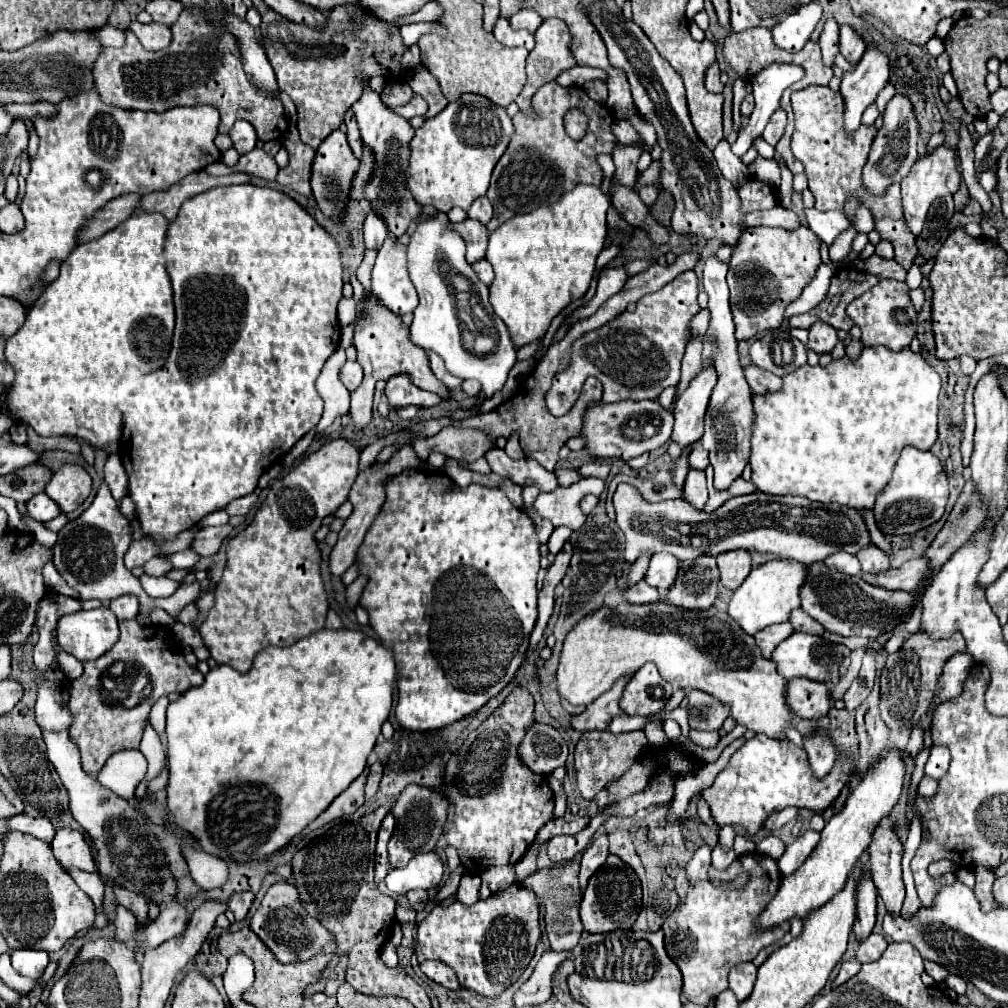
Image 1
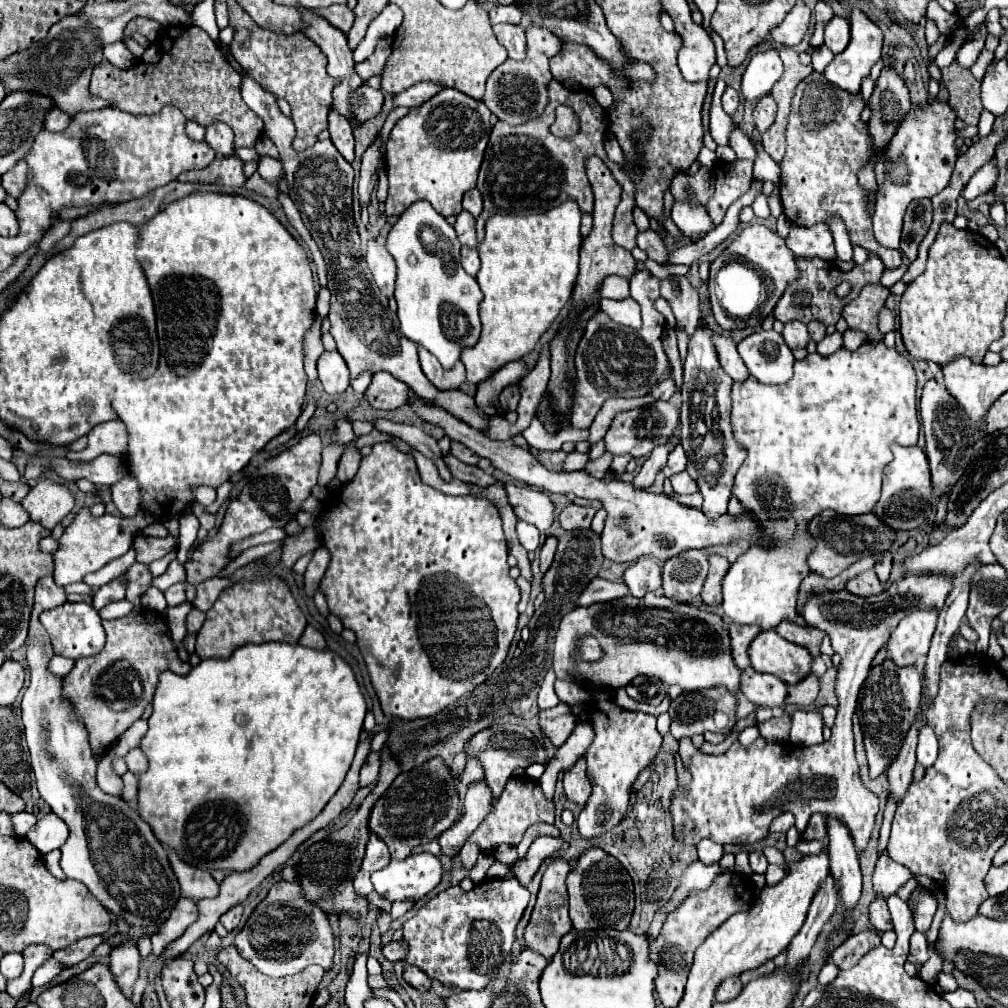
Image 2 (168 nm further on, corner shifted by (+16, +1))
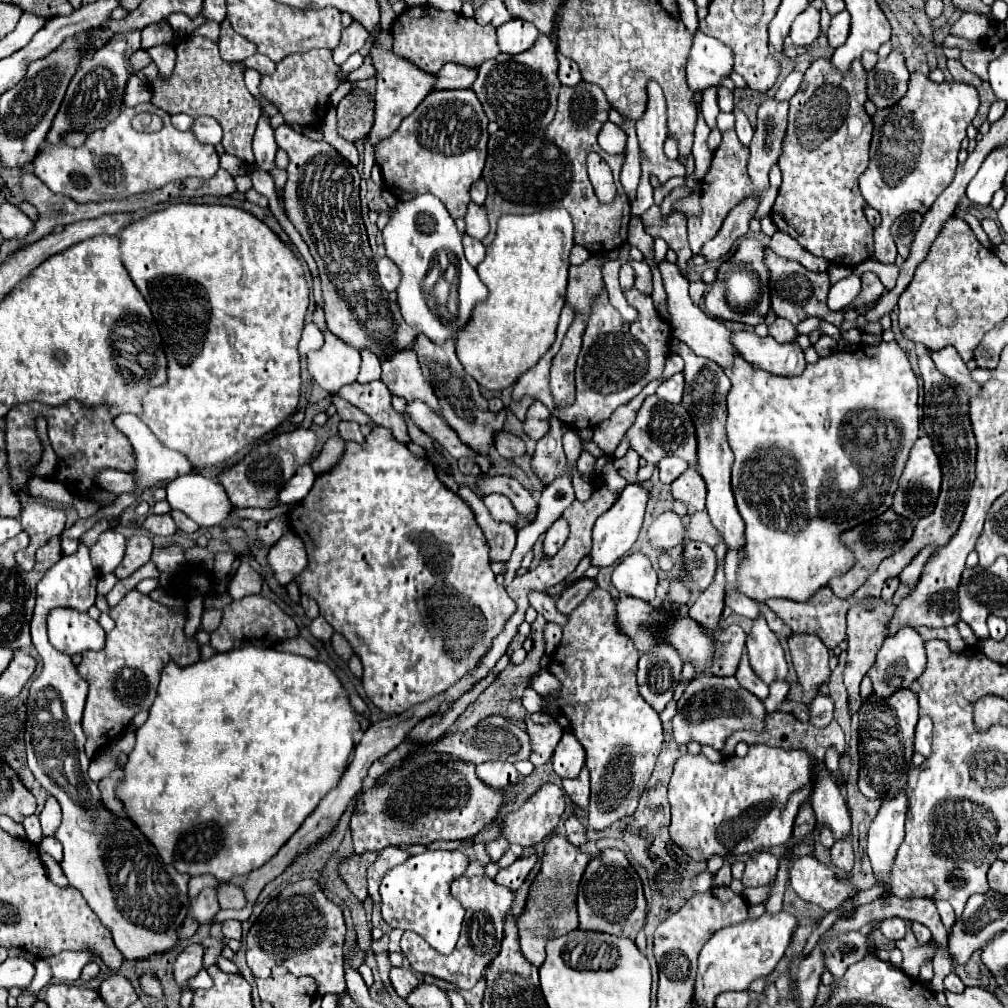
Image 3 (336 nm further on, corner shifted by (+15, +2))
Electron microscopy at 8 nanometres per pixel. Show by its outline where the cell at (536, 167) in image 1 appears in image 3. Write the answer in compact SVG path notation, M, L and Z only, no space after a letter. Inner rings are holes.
M581 81L575 87L561 87L559 89L559 109L555 113L555 119L539 133L507 133L503 129L499 129L497 133L493 133L489 137L489 155L487 155L487 163L483 169L483 179L489 187L489 195L485 201L485 209L489 215L489 223L491 223L491 231L489 235L483 239L483 245L491 245L493 237L495 237L495 225L497 219L505 213L517 213L517 215L527 215L527 213L535 213L541 207L547 207L551 203L561 203L573 217L573 225L575 225L575 243L583 245L587 251L591 253L607 253L613 251L617 247L623 247L627 243L627 225L631 219L631 205L627 201L627 209L625 209L625 193L623 187L619 183L619 171L621 171L621 155L609 155L603 149L599 149L597 145L597 133L603 127L603 123L607 121L607 113L609 113L609 103L605 93L601 91L601 87L595 87L593 83L585 83ZM587 153L599 153L607 163L611 163L611 171L615 177L615 185L617 185L617 201L613 201L611 205L601 205L593 193L593 187L587 179L587 169L585 169L585 157Z

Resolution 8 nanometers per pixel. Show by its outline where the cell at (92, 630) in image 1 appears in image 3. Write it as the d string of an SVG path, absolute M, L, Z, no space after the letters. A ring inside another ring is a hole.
M57 607L49 613L47 625L51 645L65 655L83 653L87 649L99 651L105 645L105 631L89 613Z

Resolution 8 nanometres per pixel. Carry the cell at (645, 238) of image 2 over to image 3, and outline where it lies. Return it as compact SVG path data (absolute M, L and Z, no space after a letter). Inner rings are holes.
M663 259L659 263L659 271L661 271L663 285L665 285L667 299L669 299L669 313L671 313L673 335L677 339L681 339L685 345L689 345L697 355L709 357L711 361L719 363L723 369L731 367L731 363L733 363L733 359L737 355L737 349L733 347L733 341L731 341L731 329L723 321L711 319L697 305L693 305L693 301L689 299L689 293L687 293L689 281L677 271L677 265L675 263L669 263L667 259Z

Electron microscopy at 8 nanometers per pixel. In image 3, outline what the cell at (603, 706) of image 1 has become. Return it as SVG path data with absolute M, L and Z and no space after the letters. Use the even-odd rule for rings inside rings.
M541 713L527 715L525 723L527 723L527 733L529 733L531 745L533 745L533 753L531 753L529 761L535 767L543 765L553 757L553 749L557 747L559 739L563 735L563 729L553 717L547 717Z

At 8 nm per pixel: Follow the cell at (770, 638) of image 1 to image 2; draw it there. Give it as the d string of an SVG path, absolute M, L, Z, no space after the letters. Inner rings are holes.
M732 624L730 626L730 638L732 638L732 658L736 662L736 668L744 670L750 666L748 658L748 644L754 640L754 636L760 632L758 626L740 626Z

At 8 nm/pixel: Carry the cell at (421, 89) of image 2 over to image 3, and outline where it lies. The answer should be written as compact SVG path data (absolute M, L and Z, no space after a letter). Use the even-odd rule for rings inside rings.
M449 63L449 65L441 67L441 71L435 75L433 91L437 91L437 89L469 89L471 83L475 81L475 77L477 77L477 71Z

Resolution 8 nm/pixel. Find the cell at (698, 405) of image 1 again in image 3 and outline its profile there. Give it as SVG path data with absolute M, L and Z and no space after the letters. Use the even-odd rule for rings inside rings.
M627 485L623 489L623 493L619 495L617 503L595 521L593 547L591 547L593 565L597 565L597 567L611 565L611 563L615 563L619 557L623 557L633 547L633 543L637 541L641 523L643 523L647 499L649 499L649 491L645 491L645 487L641 487L641 485Z

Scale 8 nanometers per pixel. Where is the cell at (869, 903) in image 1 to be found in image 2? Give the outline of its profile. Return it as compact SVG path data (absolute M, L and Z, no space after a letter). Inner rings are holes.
M826 816L828 830L828 860L830 872L836 876L836 886L840 888L840 902L852 908L862 890L862 874L858 864L858 854L848 826L836 816Z

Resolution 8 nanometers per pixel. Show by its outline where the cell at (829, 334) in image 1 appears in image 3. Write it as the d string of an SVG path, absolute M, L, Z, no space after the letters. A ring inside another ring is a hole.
M777 319L773 325L769 325L769 335L775 337L775 341L779 343L791 343L797 337L797 329L793 323L785 319Z

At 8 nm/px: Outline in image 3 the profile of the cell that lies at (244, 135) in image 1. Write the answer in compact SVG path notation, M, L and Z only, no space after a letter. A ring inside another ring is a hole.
M197 117L195 119L195 125L193 125L193 135L201 143L219 145L223 131L221 131L221 125L213 117Z

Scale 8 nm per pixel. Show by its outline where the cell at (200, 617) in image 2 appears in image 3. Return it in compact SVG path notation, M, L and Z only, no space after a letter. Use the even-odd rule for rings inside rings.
M211 609L211 611L203 611L203 617L201 617L201 629L211 633L219 627L221 623L221 611L219 609Z

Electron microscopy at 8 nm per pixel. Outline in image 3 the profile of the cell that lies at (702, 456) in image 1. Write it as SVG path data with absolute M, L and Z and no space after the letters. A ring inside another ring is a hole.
M669 455L659 461L659 479L661 483L673 483L689 465L683 459L677 459L677 455Z

